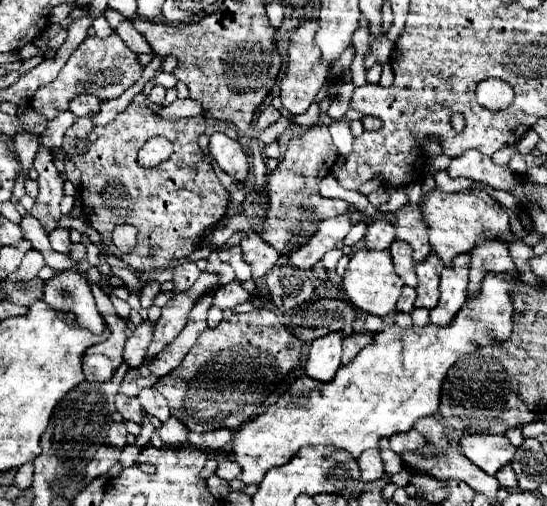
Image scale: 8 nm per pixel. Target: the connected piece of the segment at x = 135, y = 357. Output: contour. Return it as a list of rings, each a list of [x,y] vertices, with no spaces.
[[[145,319],[135,329],[135,333],[125,341],[125,361],[129,363],[129,367],[137,367],[143,361],[145,351],[151,343],[151,337],[153,337],[153,323]]]

